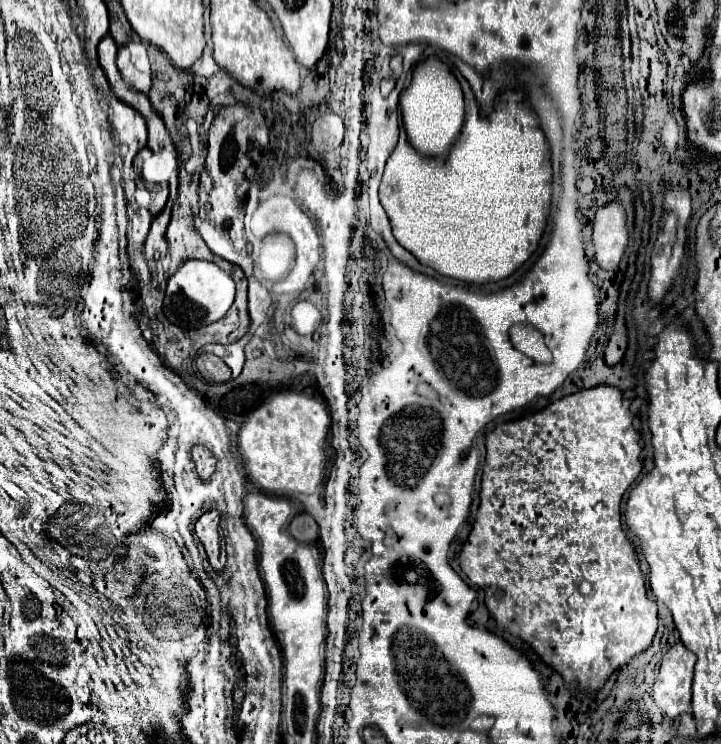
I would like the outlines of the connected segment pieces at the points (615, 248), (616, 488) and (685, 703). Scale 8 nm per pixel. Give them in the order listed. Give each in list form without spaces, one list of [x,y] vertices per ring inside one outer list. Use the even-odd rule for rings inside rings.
[[[611,201],[597,209],[593,223],[593,243],[595,259],[603,269],[615,269],[625,253],[629,235],[627,235],[627,217],[621,201]]]
[[[597,385],[591,389],[571,393],[563,399],[557,399],[541,411],[527,413],[511,421],[501,421],[493,431],[489,431],[485,437],[487,457],[485,457],[483,477],[481,477],[481,505],[479,505],[473,529],[459,553],[459,563],[461,563],[463,573],[469,577],[473,585],[479,585],[481,589],[485,589],[487,609],[497,619],[497,623],[507,625],[507,631],[511,635],[531,645],[543,657],[547,665],[551,665],[559,675],[563,675],[565,683],[571,685],[573,681],[577,681],[583,689],[589,689],[589,691],[597,691],[613,671],[617,671],[619,667],[629,663],[637,653],[647,649],[657,629],[657,605],[655,601],[647,597],[647,589],[645,589],[645,581],[639,569],[639,559],[635,555],[633,541],[629,539],[621,521],[619,507],[621,507],[625,491],[629,489],[629,483],[597,485],[597,479],[613,479],[613,469],[643,469],[639,433],[633,427],[633,415],[629,407],[631,407],[631,401],[623,397],[623,391],[619,387]]]
[[[675,643],[663,655],[659,677],[653,685],[653,699],[657,707],[671,719],[689,713],[693,665],[697,657],[683,645]]]

